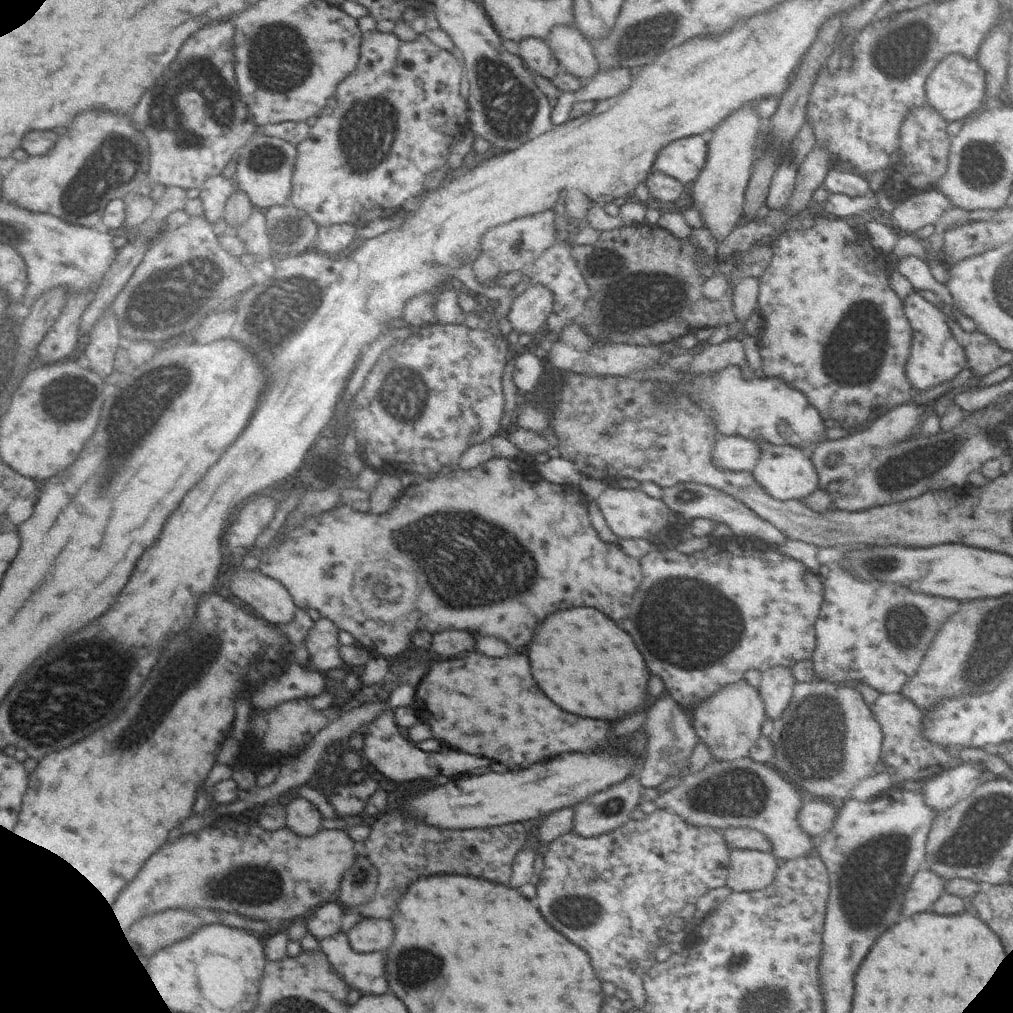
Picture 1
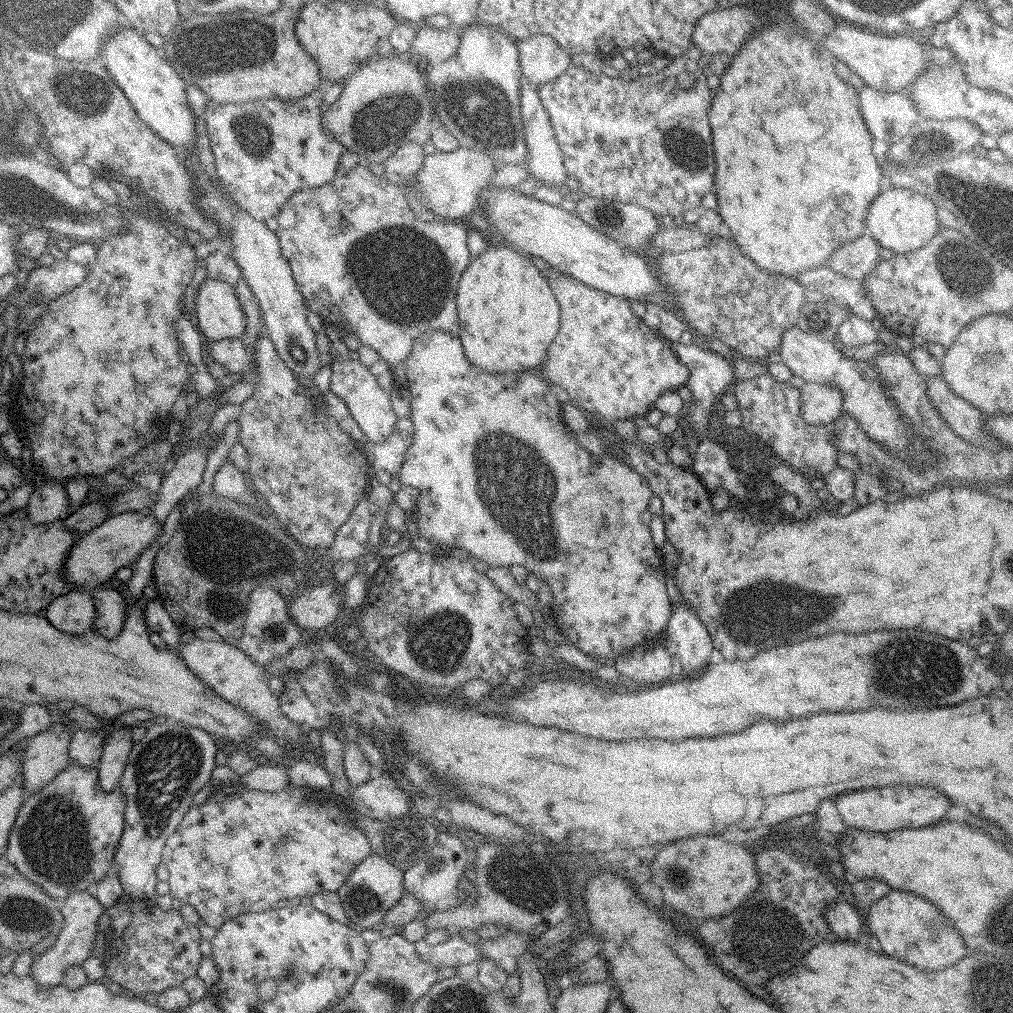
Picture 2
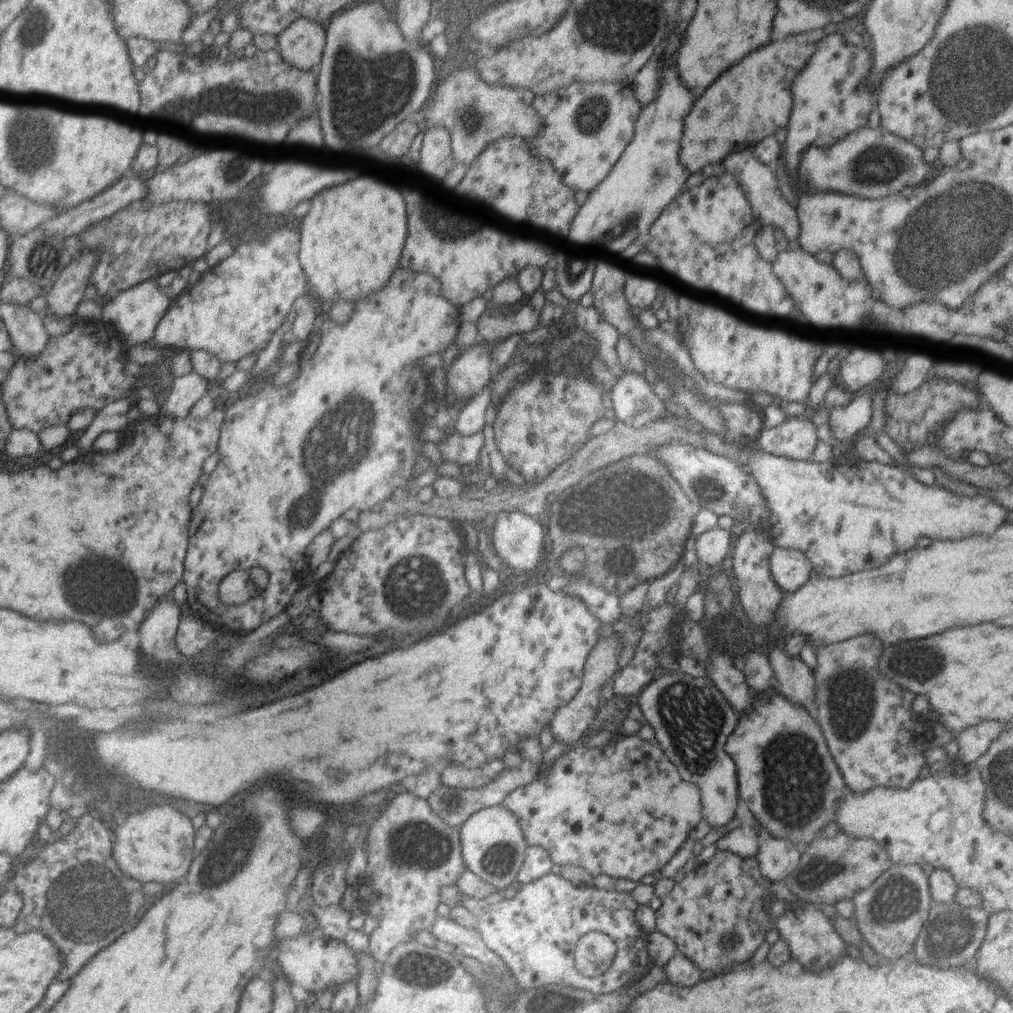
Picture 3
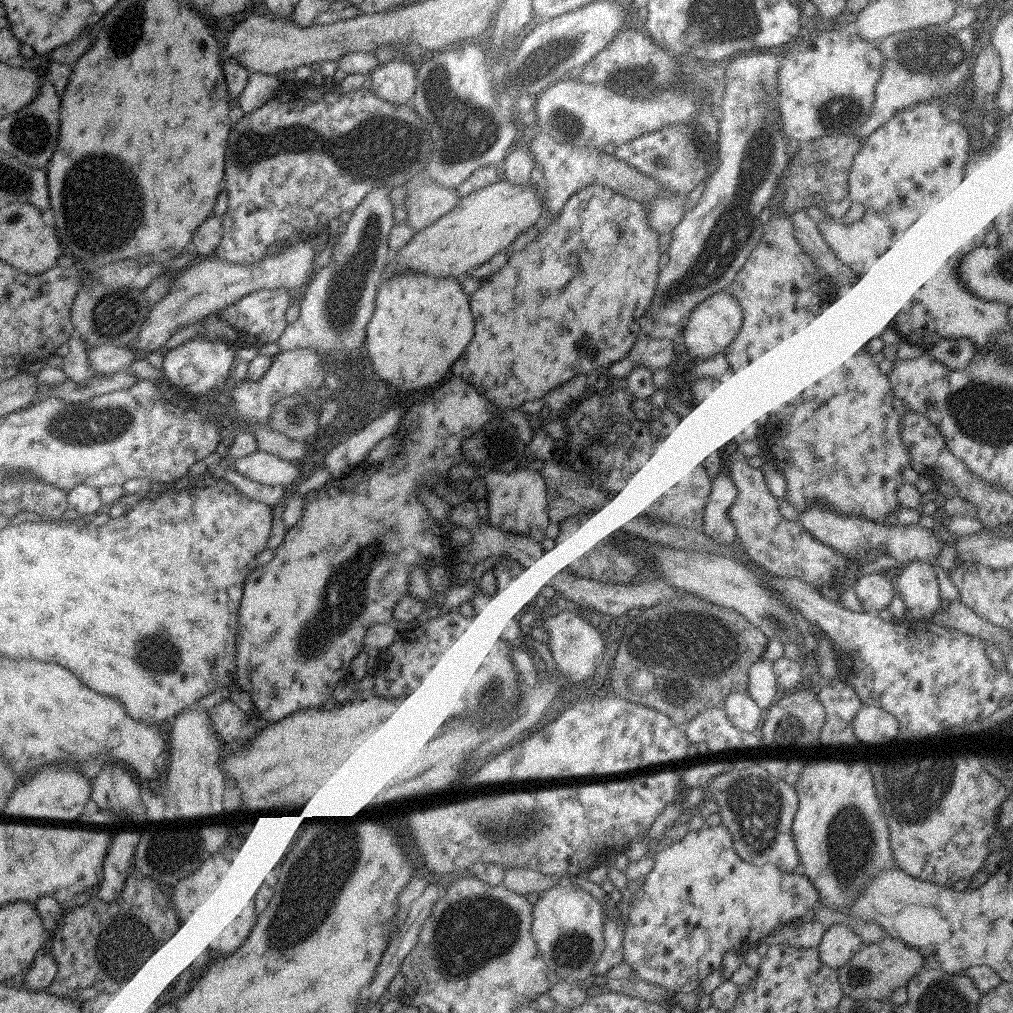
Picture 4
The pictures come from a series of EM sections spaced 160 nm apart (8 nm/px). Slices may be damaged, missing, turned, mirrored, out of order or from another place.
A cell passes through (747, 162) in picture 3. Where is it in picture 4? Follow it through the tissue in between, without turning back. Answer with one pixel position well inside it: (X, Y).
(806, 234)

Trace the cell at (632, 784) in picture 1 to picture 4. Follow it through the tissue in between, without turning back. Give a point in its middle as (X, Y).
(211, 285)

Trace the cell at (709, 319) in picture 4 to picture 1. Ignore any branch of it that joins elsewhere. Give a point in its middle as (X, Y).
(784, 473)

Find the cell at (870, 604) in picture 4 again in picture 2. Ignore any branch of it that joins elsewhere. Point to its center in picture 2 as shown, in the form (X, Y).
(49, 504)

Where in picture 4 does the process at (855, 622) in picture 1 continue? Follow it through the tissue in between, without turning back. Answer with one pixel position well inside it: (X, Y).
(676, 157)

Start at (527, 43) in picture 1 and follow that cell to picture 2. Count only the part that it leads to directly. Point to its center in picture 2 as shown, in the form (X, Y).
(114, 760)

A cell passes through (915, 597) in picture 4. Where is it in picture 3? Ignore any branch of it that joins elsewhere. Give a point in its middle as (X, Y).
(844, 423)

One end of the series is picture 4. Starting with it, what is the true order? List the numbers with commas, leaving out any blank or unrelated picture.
4, 3, 2, 1

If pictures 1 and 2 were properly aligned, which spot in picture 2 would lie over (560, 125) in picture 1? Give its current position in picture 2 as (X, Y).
(138, 722)

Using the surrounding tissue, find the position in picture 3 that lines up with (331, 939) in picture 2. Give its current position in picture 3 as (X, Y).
(527, 901)

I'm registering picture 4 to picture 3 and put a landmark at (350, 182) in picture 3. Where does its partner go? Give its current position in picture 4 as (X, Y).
(419, 289)

